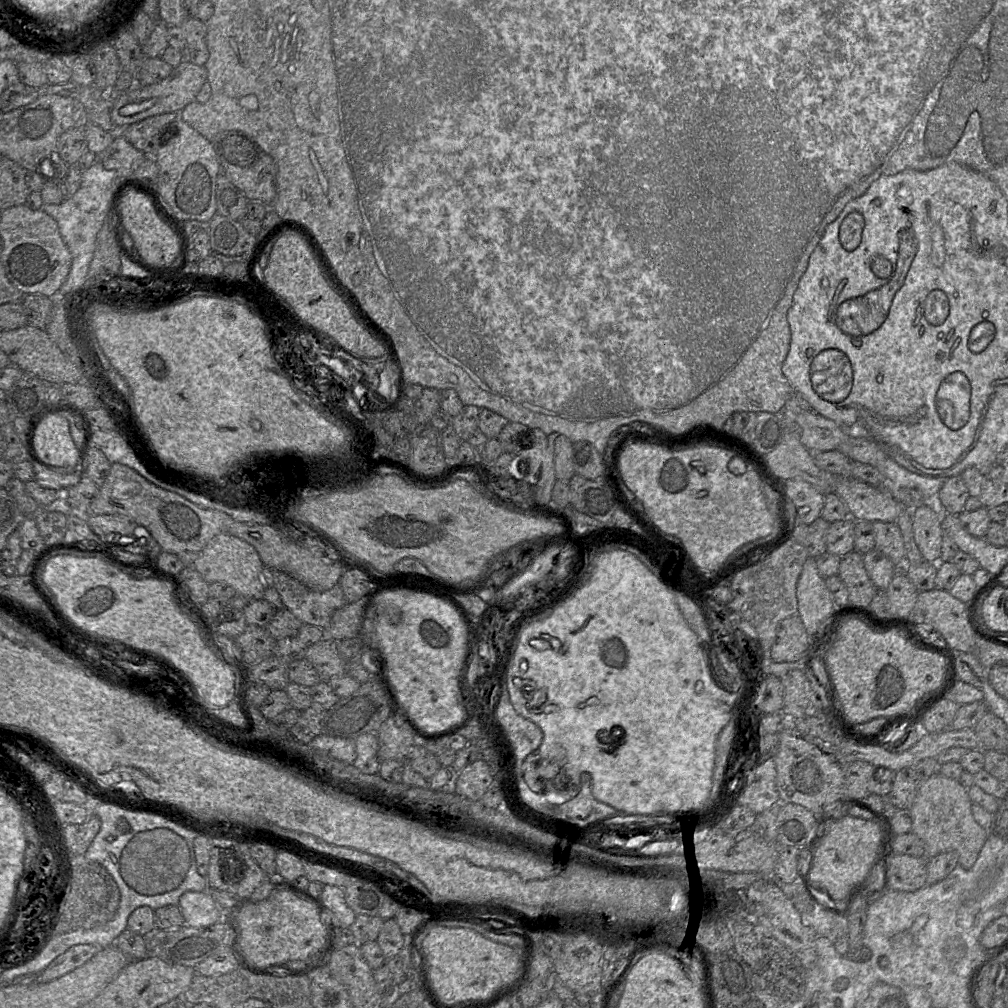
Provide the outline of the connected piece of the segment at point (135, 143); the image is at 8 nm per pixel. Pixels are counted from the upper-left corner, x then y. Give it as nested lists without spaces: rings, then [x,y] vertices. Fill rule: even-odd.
[[[164,113],[148,117],[118,130],[133,147],[146,156],[153,156],[161,145],[162,130],[173,123],[179,113]]]

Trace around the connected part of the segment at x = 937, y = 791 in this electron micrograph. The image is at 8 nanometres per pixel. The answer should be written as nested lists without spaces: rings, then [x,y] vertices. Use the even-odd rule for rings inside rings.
[[[935,774],[920,782],[916,797],[910,808],[912,817],[911,832],[916,834],[925,845],[925,858],[946,852],[956,852],[958,864],[969,870],[976,862],[979,853],[989,836],[989,830],[975,821],[967,790],[958,780]]]

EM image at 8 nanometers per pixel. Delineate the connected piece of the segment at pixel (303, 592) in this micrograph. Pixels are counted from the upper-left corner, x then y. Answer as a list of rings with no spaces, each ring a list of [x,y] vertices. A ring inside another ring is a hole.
[[[273,570],[273,587],[280,594],[284,607],[303,624],[327,630],[334,612],[346,605],[339,584],[327,591],[315,591],[287,573]]]

